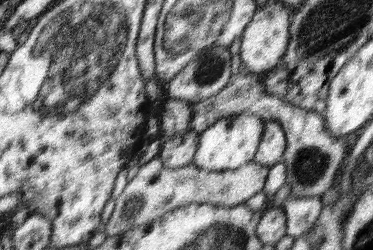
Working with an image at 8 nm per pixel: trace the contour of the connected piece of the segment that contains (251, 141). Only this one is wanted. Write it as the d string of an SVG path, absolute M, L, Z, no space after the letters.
M250 112L240 114L228 120L218 120L212 127L200 133L198 149L192 164L202 170L229 171L236 170L252 161L256 150L260 150L261 140L264 138L265 124L260 116Z

